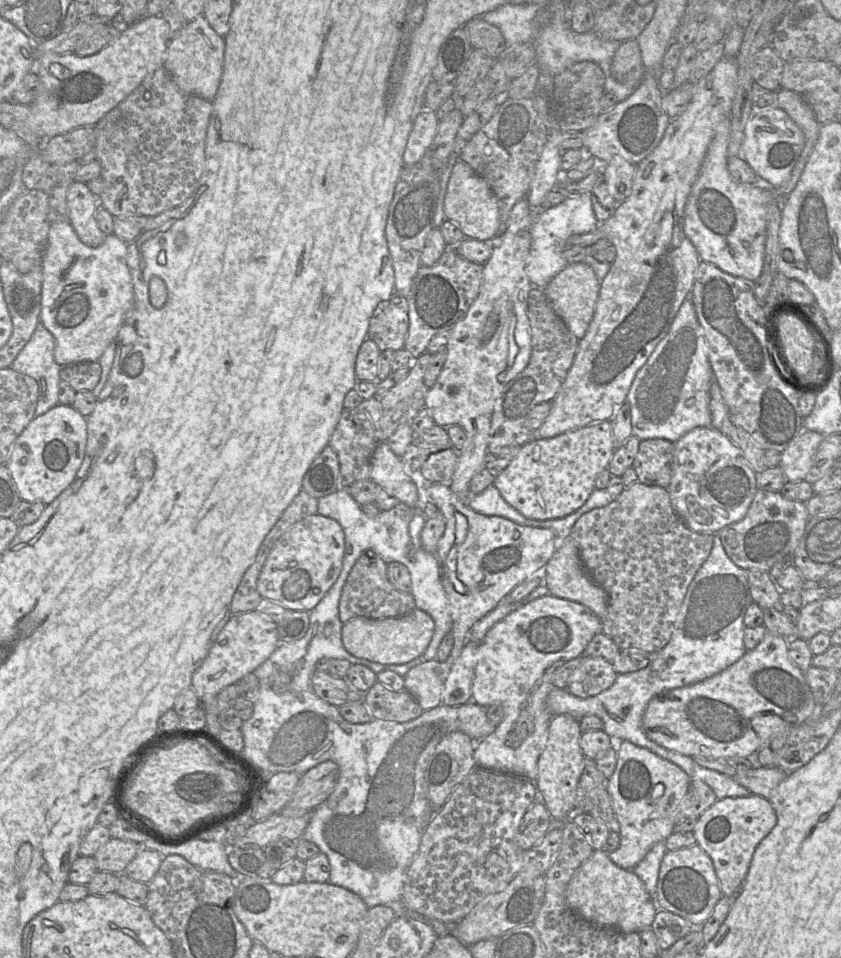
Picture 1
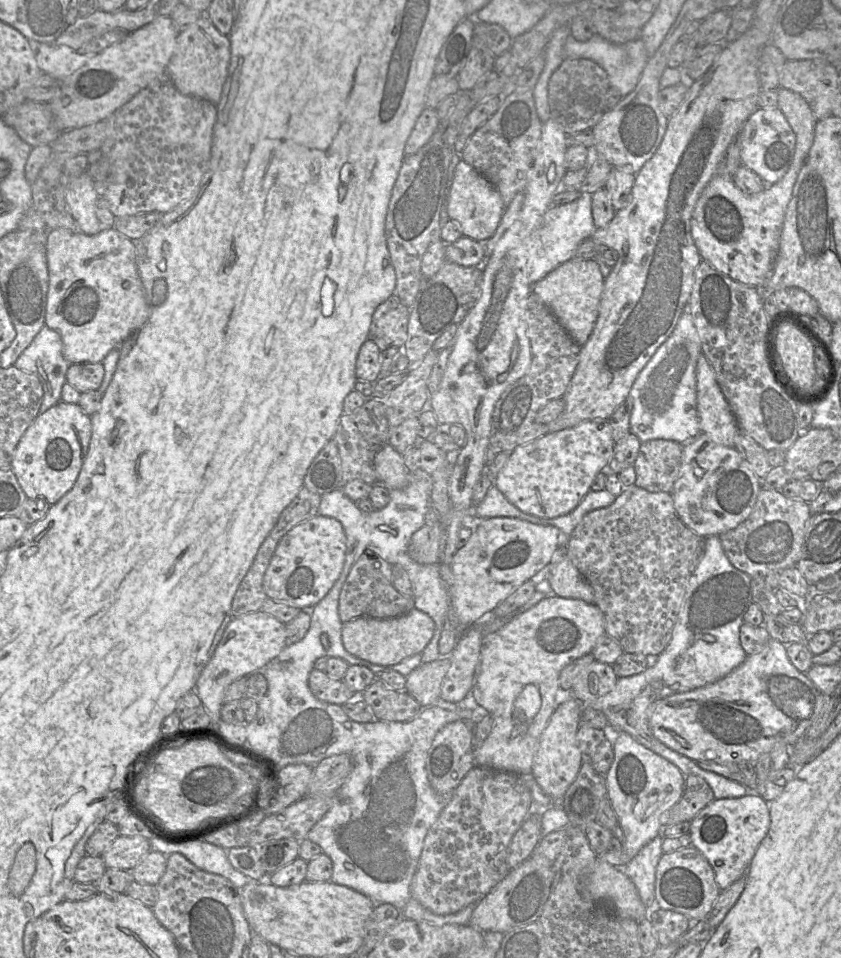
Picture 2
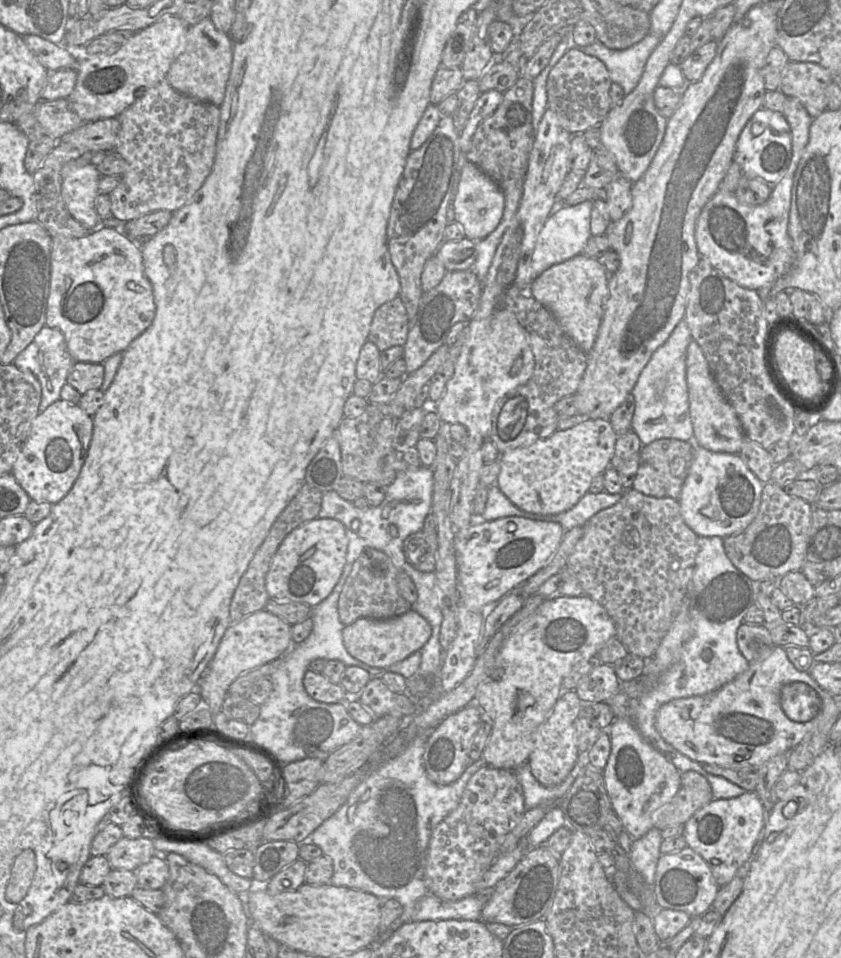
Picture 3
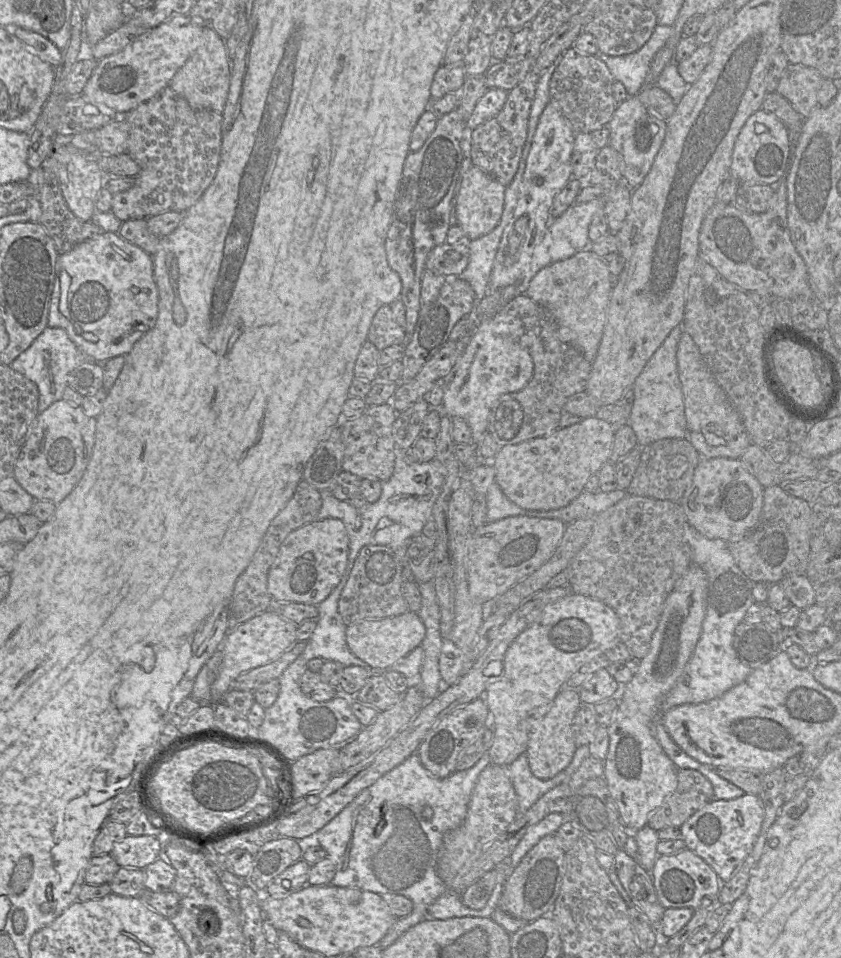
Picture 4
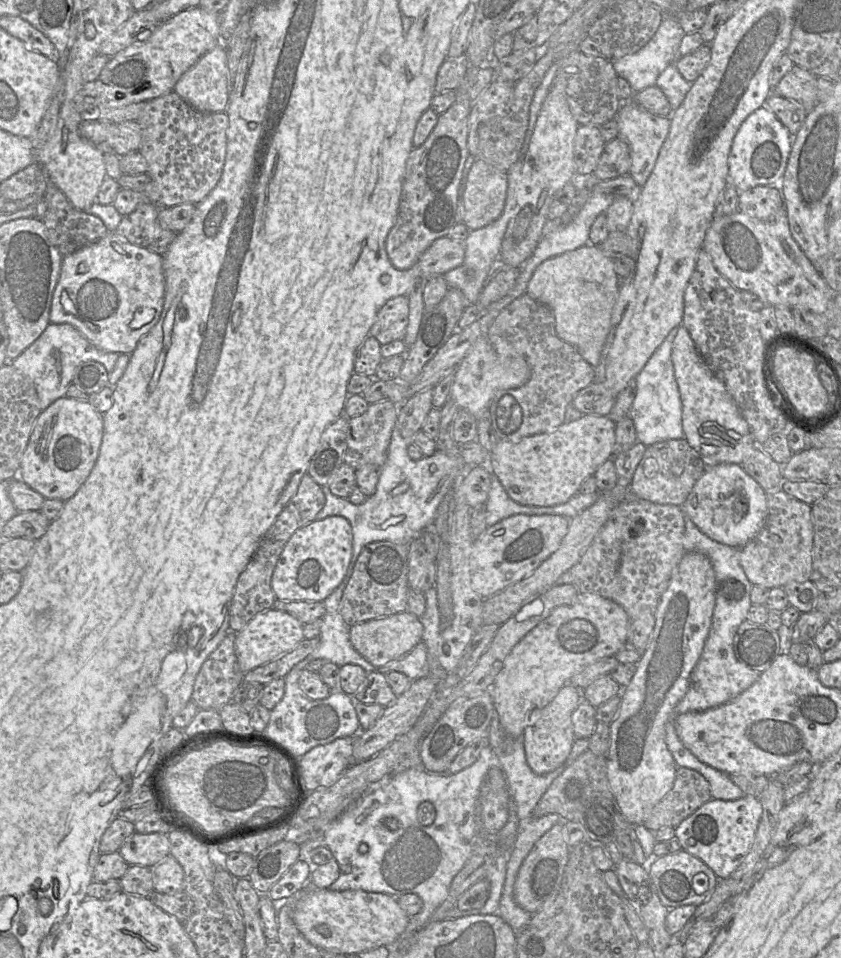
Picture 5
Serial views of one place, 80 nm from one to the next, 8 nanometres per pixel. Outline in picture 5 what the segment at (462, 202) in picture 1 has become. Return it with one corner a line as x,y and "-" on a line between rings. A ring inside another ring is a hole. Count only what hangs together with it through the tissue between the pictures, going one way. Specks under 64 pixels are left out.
476,159
472,165
460,203
462,223
469,231
482,228
494,222
503,212
508,188
507,172
501,171
484,160

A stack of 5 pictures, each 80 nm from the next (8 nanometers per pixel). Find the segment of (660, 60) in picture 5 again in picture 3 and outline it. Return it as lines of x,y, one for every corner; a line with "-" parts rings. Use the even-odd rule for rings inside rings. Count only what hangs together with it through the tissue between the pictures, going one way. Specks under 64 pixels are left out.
649,33
640,42
625,50
609,49
597,40
580,50
604,63
611,81
618,83
624,94
628,95
638,85
644,67
660,41
661,38

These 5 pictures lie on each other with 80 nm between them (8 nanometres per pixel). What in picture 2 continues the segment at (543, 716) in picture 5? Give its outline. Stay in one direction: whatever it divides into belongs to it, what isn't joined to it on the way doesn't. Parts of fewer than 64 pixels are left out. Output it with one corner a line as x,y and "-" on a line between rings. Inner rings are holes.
572,695
561,698
540,737
534,756
531,774
543,792
553,800
554,805
561,806
561,800
575,781
583,763
583,754
577,743
582,712
583,704

